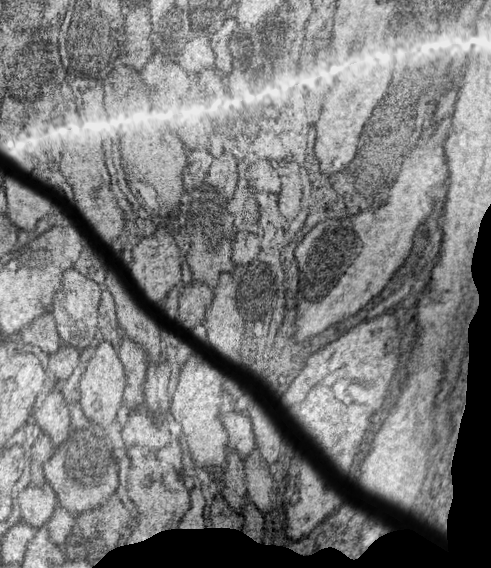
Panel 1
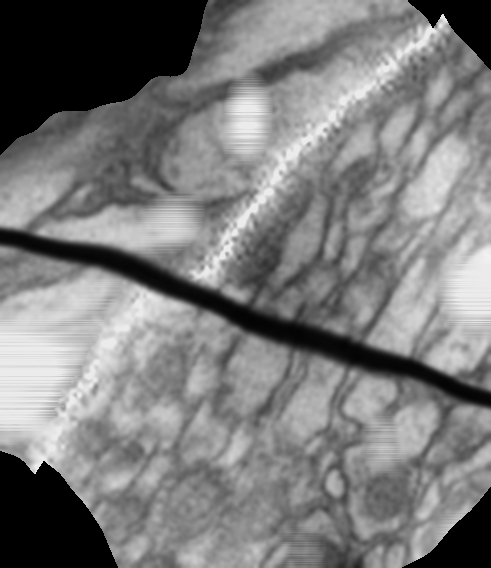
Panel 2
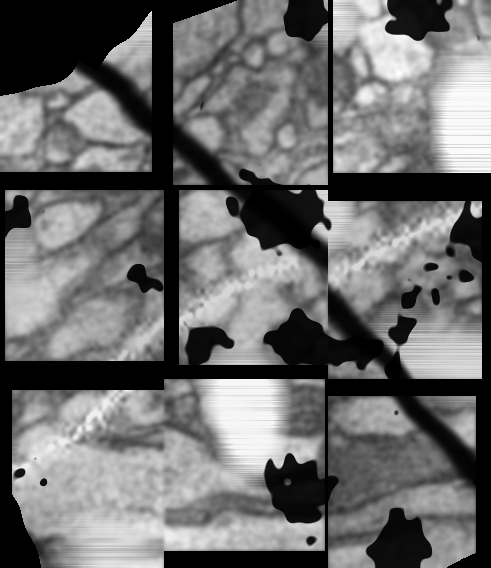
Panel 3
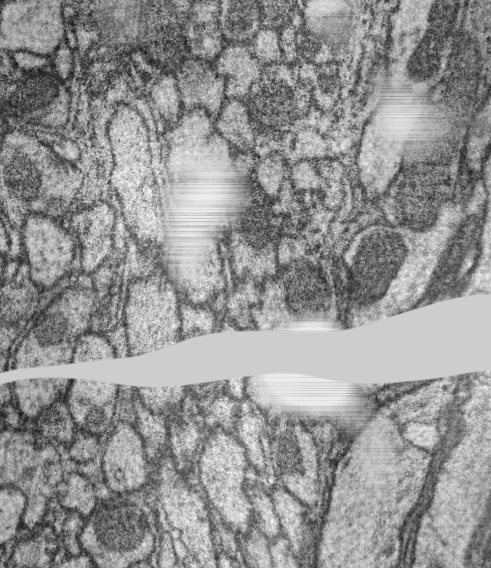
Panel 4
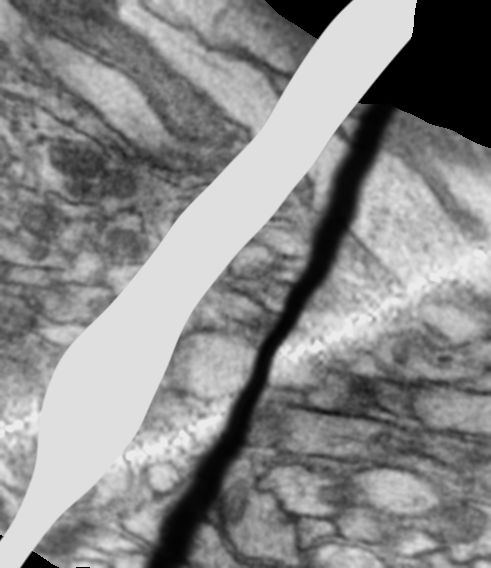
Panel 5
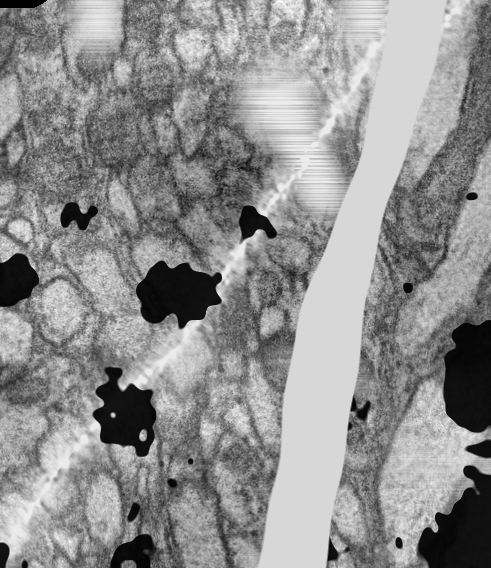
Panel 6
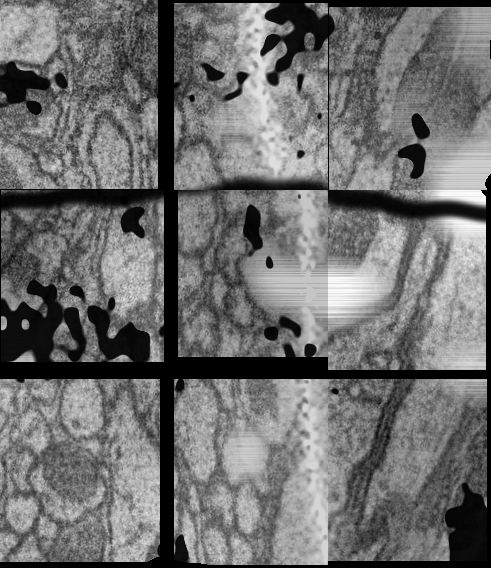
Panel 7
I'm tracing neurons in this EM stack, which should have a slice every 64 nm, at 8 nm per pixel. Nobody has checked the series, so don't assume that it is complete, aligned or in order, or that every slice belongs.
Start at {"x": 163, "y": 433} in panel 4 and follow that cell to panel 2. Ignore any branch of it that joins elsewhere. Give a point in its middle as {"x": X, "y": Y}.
{"x": 455, "y": 253}

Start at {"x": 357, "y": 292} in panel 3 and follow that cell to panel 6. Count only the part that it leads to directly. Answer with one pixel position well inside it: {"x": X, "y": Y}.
{"x": 199, "y": 229}

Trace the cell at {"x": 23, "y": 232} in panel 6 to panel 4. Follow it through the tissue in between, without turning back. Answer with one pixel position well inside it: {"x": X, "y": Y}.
{"x": 65, "y": 149}

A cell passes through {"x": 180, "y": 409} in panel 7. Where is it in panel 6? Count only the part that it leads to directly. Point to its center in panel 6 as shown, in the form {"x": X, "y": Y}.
{"x": 193, "y": 512}

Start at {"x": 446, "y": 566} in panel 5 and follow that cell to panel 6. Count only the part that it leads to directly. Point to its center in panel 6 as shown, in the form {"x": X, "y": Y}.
{"x": 63, "y": 567}

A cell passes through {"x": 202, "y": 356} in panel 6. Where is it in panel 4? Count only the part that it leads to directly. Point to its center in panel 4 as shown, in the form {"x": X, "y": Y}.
{"x": 199, "y": 265}

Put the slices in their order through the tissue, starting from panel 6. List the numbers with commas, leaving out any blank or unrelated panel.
6, 5, 2, 1, 4, 7, 3

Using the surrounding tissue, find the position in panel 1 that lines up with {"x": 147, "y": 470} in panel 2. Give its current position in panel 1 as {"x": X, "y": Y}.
{"x": 147, "y": 43}

